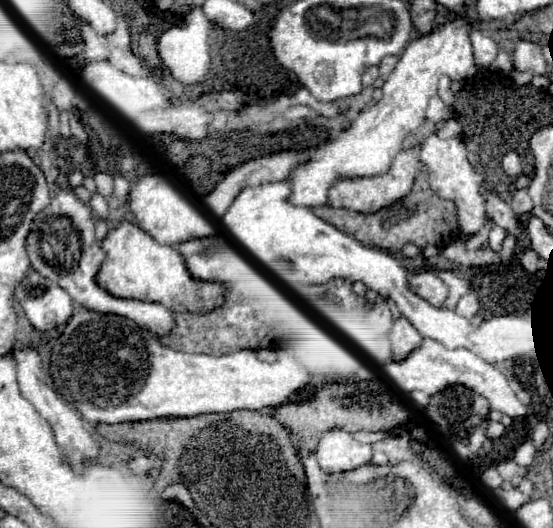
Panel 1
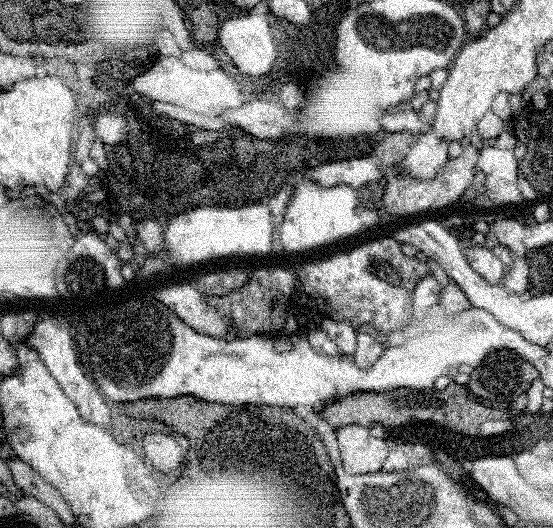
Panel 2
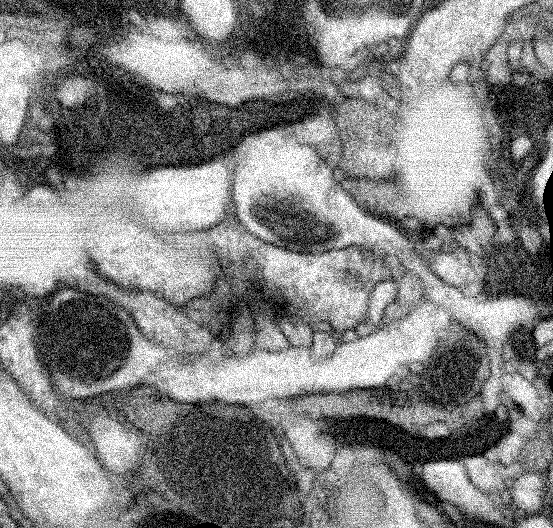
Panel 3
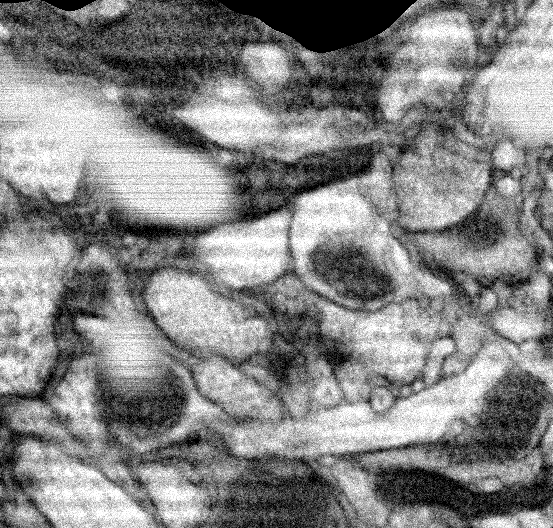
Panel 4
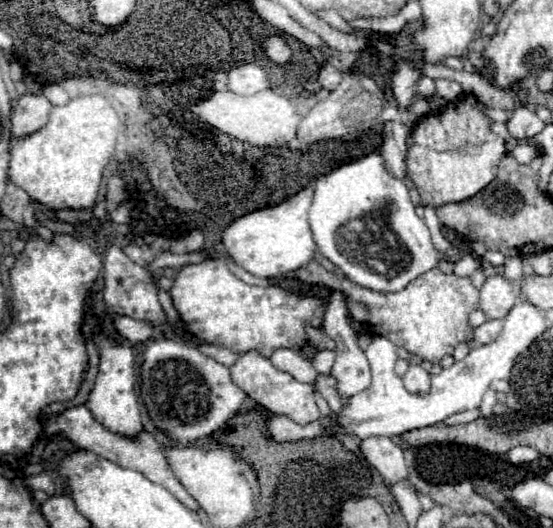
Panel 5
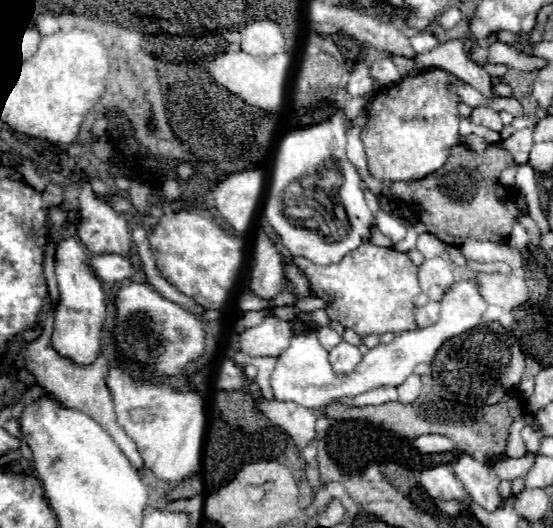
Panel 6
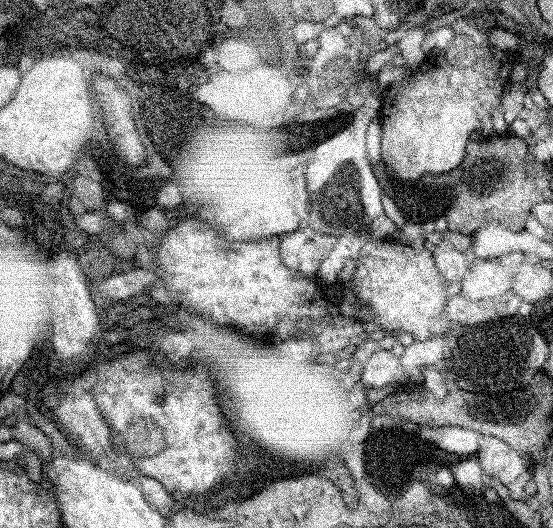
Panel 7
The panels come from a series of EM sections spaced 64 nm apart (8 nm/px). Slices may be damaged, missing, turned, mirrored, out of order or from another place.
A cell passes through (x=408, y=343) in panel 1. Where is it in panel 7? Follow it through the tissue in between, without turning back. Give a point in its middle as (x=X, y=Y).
(x=451, y=264)

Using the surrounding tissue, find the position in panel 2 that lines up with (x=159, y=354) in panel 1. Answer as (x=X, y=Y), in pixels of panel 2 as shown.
(x=180, y=332)

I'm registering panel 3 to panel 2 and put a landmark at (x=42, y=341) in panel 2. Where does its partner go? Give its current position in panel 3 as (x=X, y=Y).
(x=0, y=338)

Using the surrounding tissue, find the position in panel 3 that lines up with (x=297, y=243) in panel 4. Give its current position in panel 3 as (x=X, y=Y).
(x=241, y=187)

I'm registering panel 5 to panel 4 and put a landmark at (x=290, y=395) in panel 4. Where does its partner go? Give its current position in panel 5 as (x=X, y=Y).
(x=323, y=380)

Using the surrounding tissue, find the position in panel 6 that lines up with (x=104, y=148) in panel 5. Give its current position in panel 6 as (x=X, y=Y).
(x=89, y=85)

